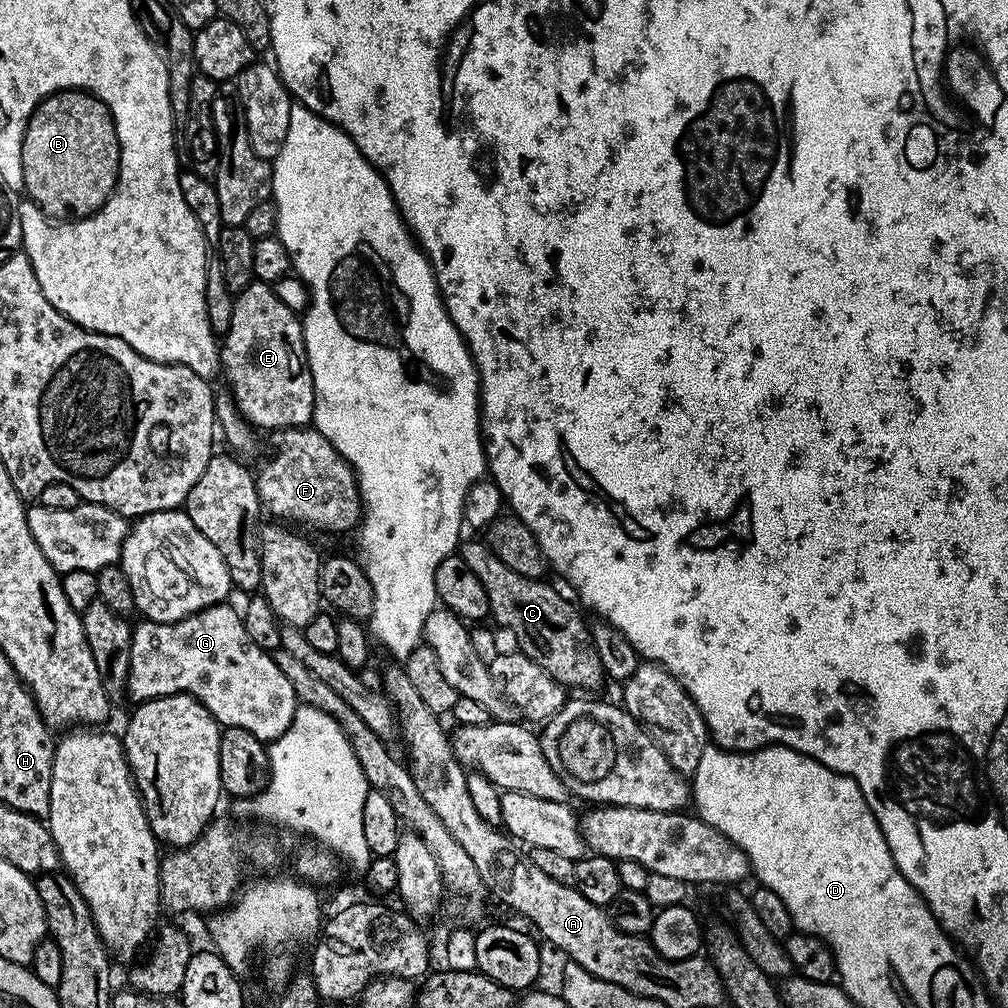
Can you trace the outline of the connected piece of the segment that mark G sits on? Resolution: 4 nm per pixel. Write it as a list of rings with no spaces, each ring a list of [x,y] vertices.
[[[228,602],[215,604],[209,608],[204,608],[200,612],[195,612],[193,616],[187,616],[185,620],[176,620],[173,624],[160,624],[157,620],[141,619],[139,621],[141,624],[139,625],[137,623],[132,629],[132,649],[130,650],[127,695],[129,697],[133,696],[133,701],[143,702],[145,700],[156,700],[160,696],[179,696],[181,694],[187,694],[198,700],[203,708],[215,718],[217,724],[224,728],[250,730],[250,734],[254,734],[258,739],[271,742],[278,739],[292,724],[292,719],[298,707],[298,701],[294,694],[294,686],[290,686],[290,678],[286,678],[286,674],[282,674],[282,670],[278,670],[278,666],[272,660],[271,655],[256,645],[250,638],[250,634],[246,634],[243,615],[241,615],[237,609],[235,612],[230,605],[231,603]]]

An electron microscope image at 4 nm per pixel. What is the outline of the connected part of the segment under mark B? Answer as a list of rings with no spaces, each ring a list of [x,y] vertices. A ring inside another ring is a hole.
[[[79,88],[46,97],[28,119],[22,142],[22,178],[23,191],[32,199],[29,201],[53,221],[83,220],[97,212],[111,198],[120,179],[120,143],[108,107],[91,92],[82,92]]]

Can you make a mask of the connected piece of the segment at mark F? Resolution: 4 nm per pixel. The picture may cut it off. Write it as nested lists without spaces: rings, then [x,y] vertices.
[[[315,427],[286,428],[277,431],[275,436],[272,468],[280,472],[280,480],[257,479],[261,505],[284,522],[297,520],[328,532],[348,532],[352,527],[353,531],[362,520],[362,497],[352,465]]]

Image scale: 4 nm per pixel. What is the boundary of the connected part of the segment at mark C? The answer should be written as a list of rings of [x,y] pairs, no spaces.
[[[467,540],[459,545],[458,555],[478,574],[488,595],[491,619],[512,631],[515,647],[538,662],[565,689],[585,688],[588,691],[585,693],[592,694],[595,688],[606,684],[606,673],[592,641],[589,621],[580,617],[581,609],[575,603],[572,605],[558,589],[544,584],[543,579],[531,580],[510,570],[485,541],[483,544],[480,540]]]

